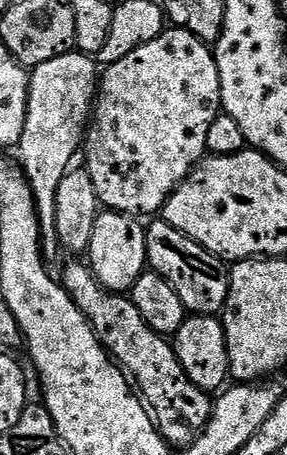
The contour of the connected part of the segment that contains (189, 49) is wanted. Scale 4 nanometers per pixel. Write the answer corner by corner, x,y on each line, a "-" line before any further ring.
164,29
157,40
141,44
125,60
102,71
93,121
85,135
85,169
99,197
100,207
122,214
158,215
167,197
191,175
207,154
209,124
221,113
221,80
212,47
187,30

